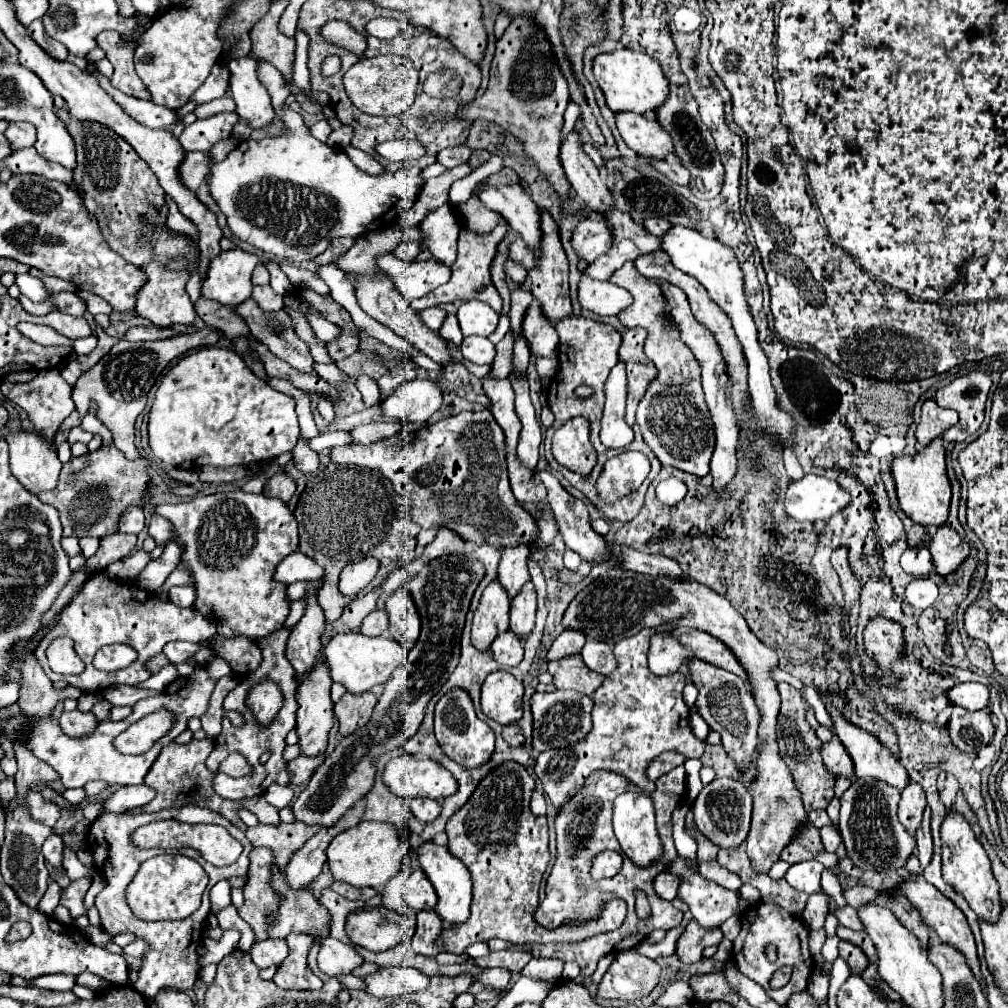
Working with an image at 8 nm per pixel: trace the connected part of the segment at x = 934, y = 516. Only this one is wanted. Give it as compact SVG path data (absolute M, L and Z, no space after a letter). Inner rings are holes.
M934 439L928 443L922 451L916 455L902 455L892 459L890 463L892 479L896 485L896 495L900 501L902 511L914 519L916 523L928 527L928 525L942 525L948 517L948 505L950 505L950 481L946 475L946 463L944 463L944 445L942 439Z

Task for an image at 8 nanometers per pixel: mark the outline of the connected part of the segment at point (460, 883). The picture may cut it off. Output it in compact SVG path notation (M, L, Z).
M424 841L418 847L418 863L436 889L438 905L434 909L442 917L442 921L446 925L460 925L462 921L466 921L470 913L470 901L472 901L472 881L466 865L460 863L460 859L454 857L446 847L436 845L434 841Z

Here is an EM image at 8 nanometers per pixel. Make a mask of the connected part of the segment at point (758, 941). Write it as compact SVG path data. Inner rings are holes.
M758 903L758 905L752 905L748 907L748 911L742 915L742 931L740 935L734 939L734 947L732 947L732 959L736 961L738 969L750 977L752 981L760 983L764 987L764 991L782 1007L786 1007L788 999L794 995L794 993L802 993L806 987L808 987L808 981L812 977L812 969L814 969L814 961L812 961L812 955L808 951L808 929L806 925L790 915L788 911L780 909L778 905L772 905L772 903ZM768 943L776 945L778 949L778 959L774 963L770 963L766 959L766 947ZM782 965L790 965L792 967L792 979L788 981L788 985L784 985L782 989L772 989L770 987L770 977L772 973L782 967Z

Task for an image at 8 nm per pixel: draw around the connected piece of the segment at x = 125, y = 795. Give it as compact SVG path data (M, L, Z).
M130 785L130 787L120 787L118 791L112 793L112 797L106 801L100 815L106 811L120 813L132 807L142 807L148 801L152 801L154 793L146 785Z

